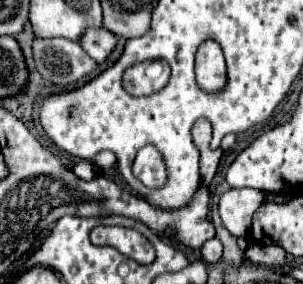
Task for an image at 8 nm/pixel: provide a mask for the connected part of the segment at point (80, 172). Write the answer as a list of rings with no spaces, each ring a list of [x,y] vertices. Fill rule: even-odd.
[[[82,160],[82,162],[78,162],[78,164],[74,166],[74,174],[76,174],[78,178],[82,178],[82,180],[92,180],[92,178],[96,176],[96,172],[94,172],[94,164]]]

